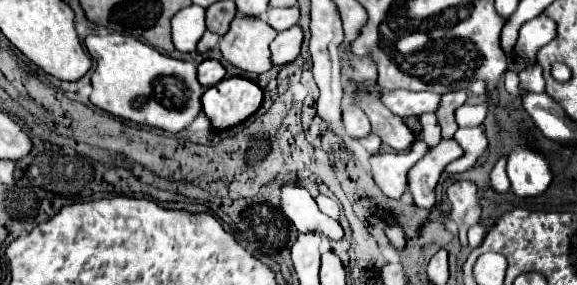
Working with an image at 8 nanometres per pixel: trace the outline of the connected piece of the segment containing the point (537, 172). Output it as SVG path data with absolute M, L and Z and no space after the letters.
M517 147L507 159L507 177L511 181L511 193L515 197L537 197L551 185L549 163L543 155Z

